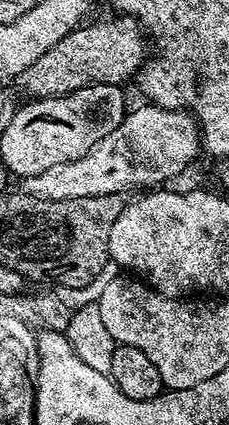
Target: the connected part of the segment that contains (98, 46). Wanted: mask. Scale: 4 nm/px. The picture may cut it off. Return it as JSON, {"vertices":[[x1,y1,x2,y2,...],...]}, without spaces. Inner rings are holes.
{"vertices":[[114,17,108,22,88,21,76,26,69,36,57,40,49,52,29,64,17,79,17,85,28,94,26,97,59,98,86,86,123,86,130,78,132,81,145,61,148,43,137,19]]}

